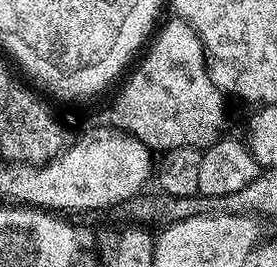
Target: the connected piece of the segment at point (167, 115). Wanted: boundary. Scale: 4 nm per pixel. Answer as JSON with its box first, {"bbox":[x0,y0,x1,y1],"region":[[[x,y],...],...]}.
{"bbox":[110,17,226,152],"region":[[[173,17],[171,21],[155,31],[152,51],[145,53],[139,59],[140,67],[127,75],[128,83],[112,106],[110,122],[115,129],[133,134],[142,144],[160,152],[184,147],[207,148],[219,142],[225,133],[226,95],[212,83],[204,45],[194,28],[182,18]]]}

